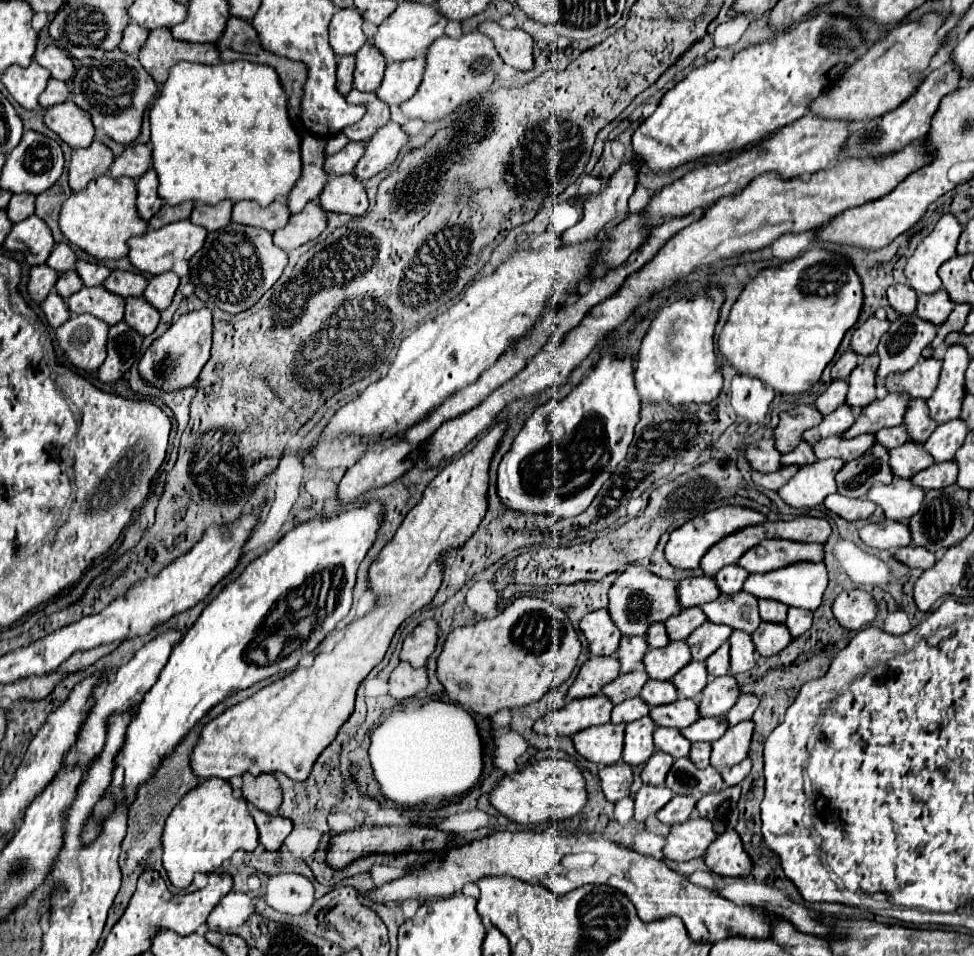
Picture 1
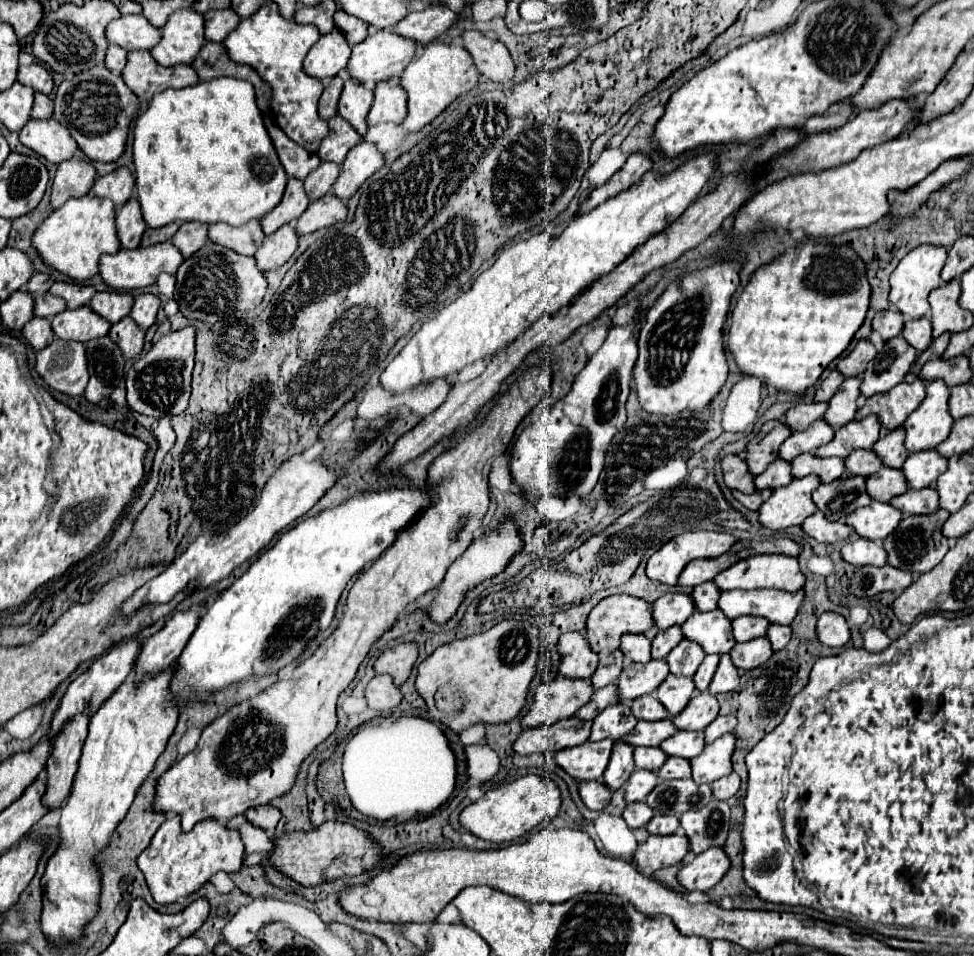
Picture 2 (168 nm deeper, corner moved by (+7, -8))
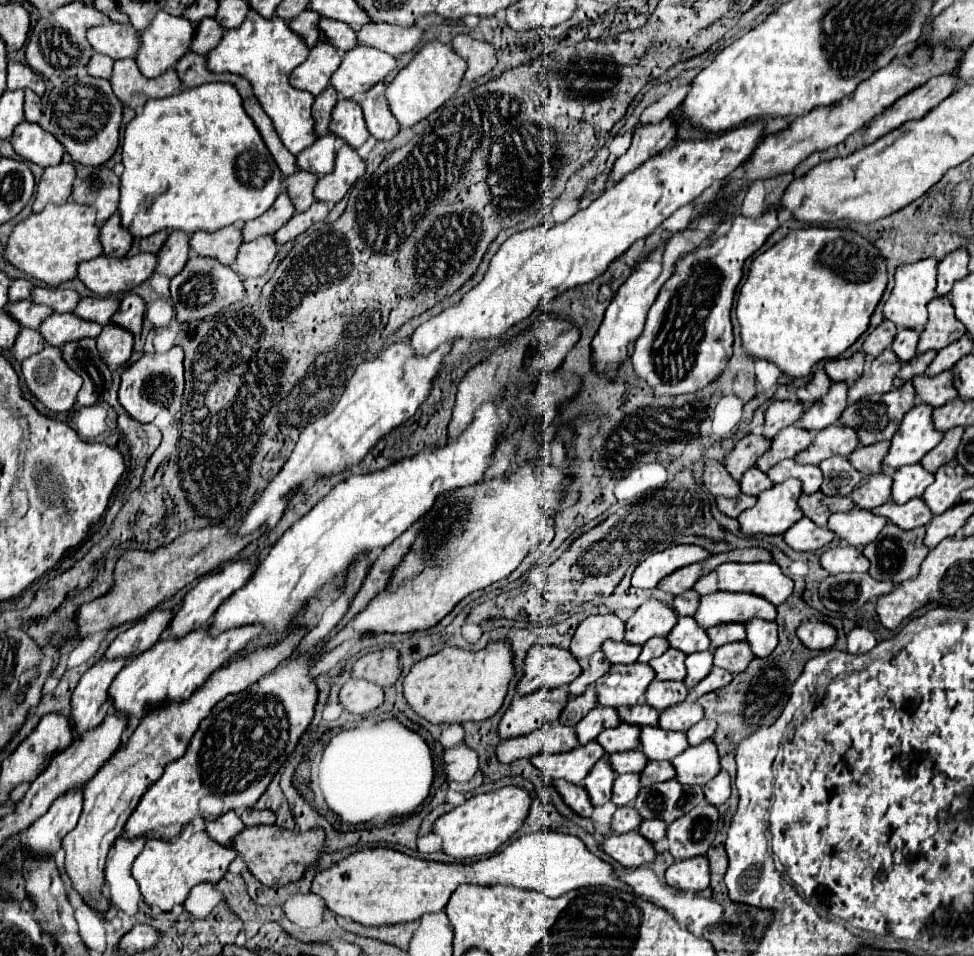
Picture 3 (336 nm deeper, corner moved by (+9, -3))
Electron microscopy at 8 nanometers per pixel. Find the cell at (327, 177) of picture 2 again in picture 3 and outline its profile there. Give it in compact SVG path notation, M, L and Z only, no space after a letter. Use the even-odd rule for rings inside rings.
M297 171L295 175L289 175L285 179L287 193L291 195L297 211L305 211L315 203L313 191L315 191L317 181L319 181L319 177L311 171Z

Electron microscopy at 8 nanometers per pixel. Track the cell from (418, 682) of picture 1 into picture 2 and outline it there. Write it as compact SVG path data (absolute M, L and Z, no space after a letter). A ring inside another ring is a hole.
M383 674L383 676L375 676L367 686L365 686L365 700L367 706L371 710L391 710L393 706L397 706L401 702L401 692L399 688L393 684L391 676Z

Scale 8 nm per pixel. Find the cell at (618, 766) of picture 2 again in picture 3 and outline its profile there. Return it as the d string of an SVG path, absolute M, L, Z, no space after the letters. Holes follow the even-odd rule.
M605 753L595 767L589 771L589 775L583 779L583 787L587 787L587 793L591 795L591 803L603 805L605 801L611 799L611 789L613 789L613 781L615 781L617 773L611 769L609 763L609 753Z

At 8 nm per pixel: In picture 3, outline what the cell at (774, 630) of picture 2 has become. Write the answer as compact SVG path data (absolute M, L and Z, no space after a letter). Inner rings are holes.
M751 619L747 621L747 641L755 651L755 657L767 657L779 643L777 637L777 623L765 619Z

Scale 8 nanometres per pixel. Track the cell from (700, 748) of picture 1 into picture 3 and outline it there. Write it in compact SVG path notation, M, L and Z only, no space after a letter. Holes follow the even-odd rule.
M649 761L641 773L641 785L649 787L657 781L667 781L673 777L675 777L675 767L671 765L671 761Z

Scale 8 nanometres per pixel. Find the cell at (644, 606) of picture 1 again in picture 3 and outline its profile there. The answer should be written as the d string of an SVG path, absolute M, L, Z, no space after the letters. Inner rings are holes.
M615 613L607 615L591 615L587 617L575 631L569 651L577 657L591 657L607 639L623 641L625 635L625 621L619 619Z

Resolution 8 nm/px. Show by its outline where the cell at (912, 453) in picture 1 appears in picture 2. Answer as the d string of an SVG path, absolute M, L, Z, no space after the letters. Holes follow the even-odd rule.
M883 466L881 472L875 472L873 476L869 476L867 492L869 492L871 500L889 502L893 496L907 492L905 476L903 476L901 470L893 470L893 468Z

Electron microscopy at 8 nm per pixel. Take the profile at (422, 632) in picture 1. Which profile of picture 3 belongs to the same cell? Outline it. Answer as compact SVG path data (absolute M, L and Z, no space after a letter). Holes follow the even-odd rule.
M393 647L363 655L353 665L353 677L361 677L367 681L379 683L381 687L393 685L399 679L399 675L401 675L399 651Z

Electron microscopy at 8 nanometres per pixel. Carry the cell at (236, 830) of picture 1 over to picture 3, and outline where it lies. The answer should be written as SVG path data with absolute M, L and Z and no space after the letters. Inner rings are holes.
M187 825L187 827L179 833L179 837L175 837L175 839L171 839L171 841L165 841L165 839L147 839L145 849L143 849L141 855L135 859L131 873L133 873L135 881L139 883L141 895L143 895L143 899L145 899L147 905L157 905L161 911L171 911L173 905L181 905L181 903L187 899L189 891L191 891L195 885L199 885L199 883L203 883L203 881L217 883L217 881L227 873L227 867L229 867L229 863L235 859L235 855L237 855L237 851L231 851L231 849L227 849L227 847L215 843L215 841L207 835L207 831L195 831L193 825Z

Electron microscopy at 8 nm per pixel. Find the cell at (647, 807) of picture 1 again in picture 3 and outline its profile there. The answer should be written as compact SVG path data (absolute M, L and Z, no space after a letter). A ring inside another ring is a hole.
M619 807L613 815L613 821L611 821L611 827L615 833L627 833L627 831L635 831L639 827L643 819L639 817L639 811L635 811L635 807Z

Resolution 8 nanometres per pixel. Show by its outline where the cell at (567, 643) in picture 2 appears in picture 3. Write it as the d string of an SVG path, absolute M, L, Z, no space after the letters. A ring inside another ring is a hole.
M535 645L527 653L525 677L517 685L517 693L527 695L541 687L563 687L579 675L581 665L569 649L559 645Z

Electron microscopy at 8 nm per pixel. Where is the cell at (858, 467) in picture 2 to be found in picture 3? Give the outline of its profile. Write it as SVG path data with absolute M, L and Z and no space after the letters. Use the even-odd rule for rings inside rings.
M833 455L831 459L819 463L819 467L823 471L821 491L825 495L851 495L851 491L863 477L863 473L851 465L849 457L843 455Z

